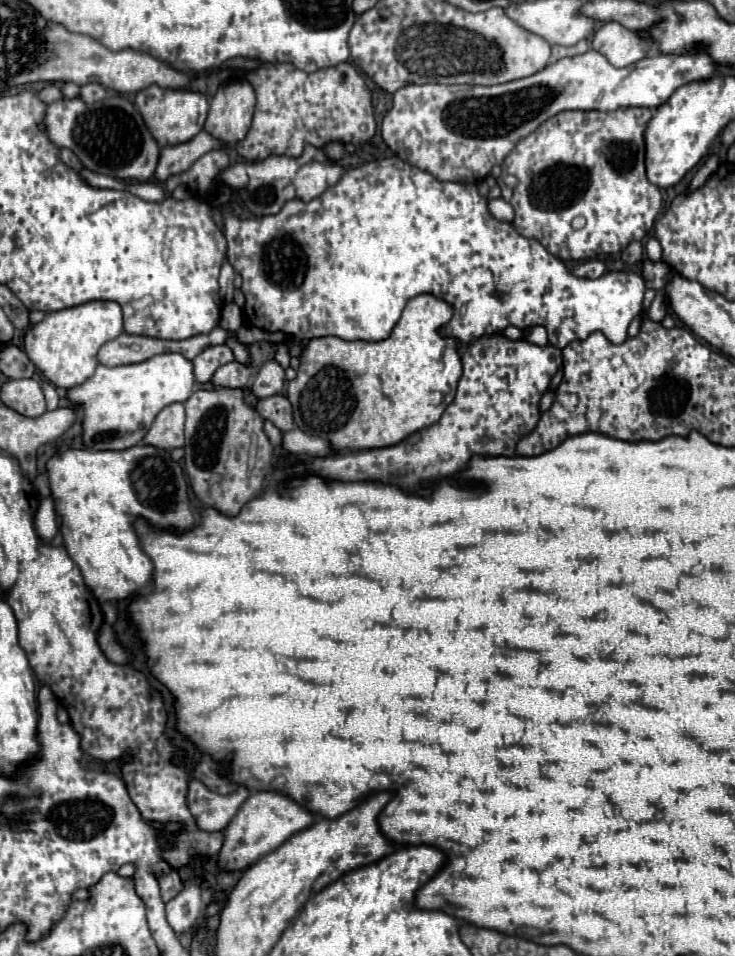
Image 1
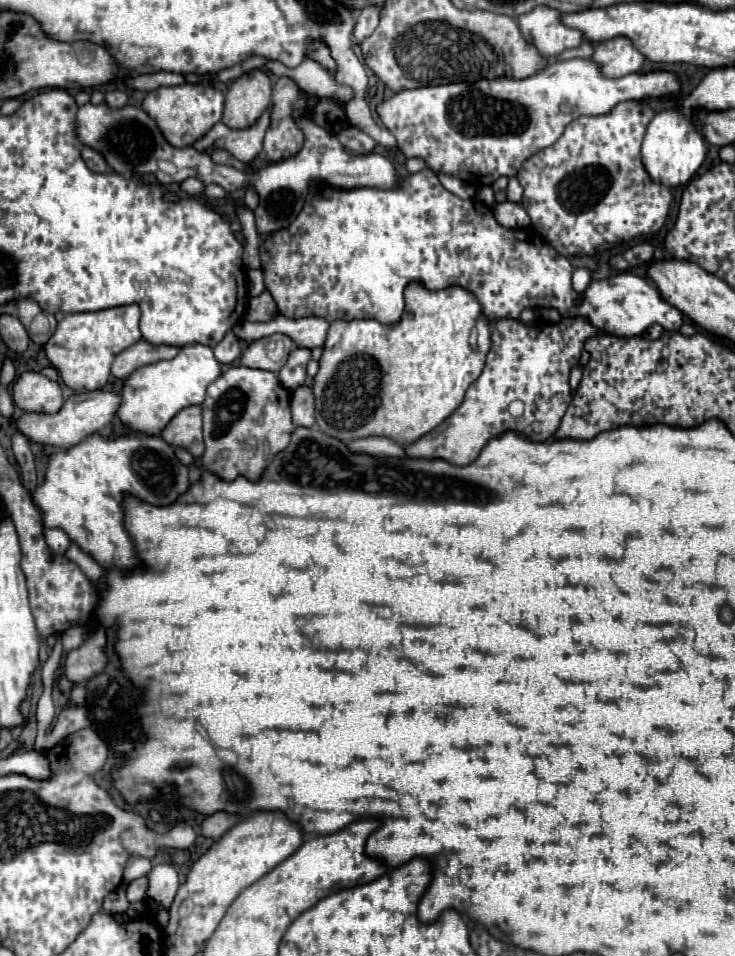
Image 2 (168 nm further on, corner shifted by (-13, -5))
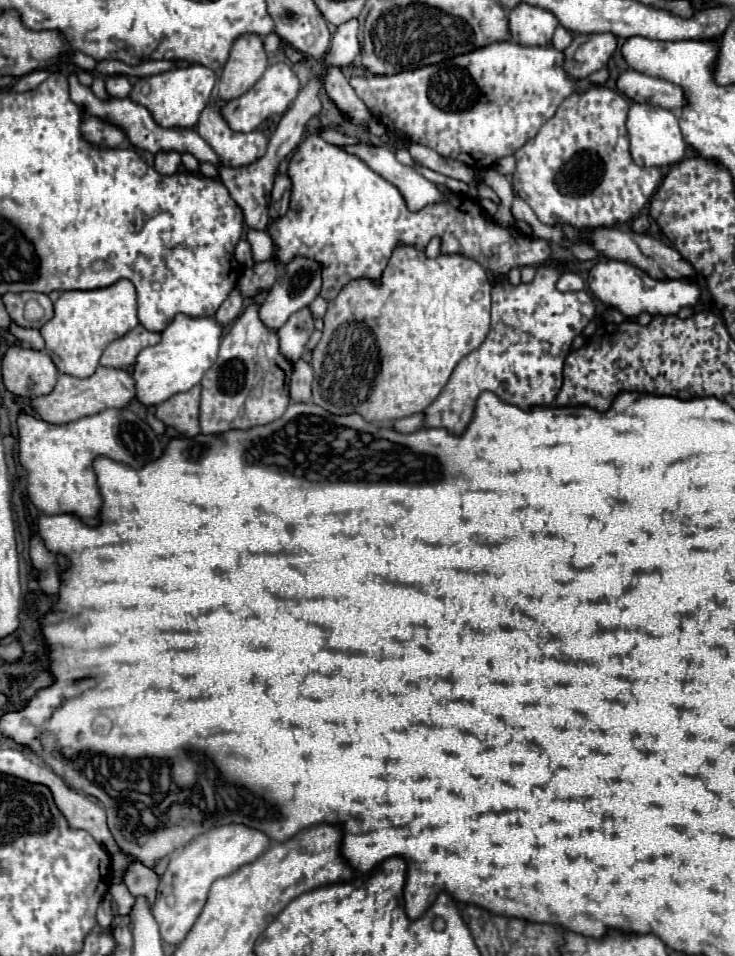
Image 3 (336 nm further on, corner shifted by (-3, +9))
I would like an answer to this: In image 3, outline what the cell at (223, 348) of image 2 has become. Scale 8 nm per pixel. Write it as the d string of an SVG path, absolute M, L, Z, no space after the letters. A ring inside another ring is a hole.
M234 289L232 293L230 293L230 297L220 305L220 309L216 311L216 321L222 325L222 327L226 327L226 325L230 325L232 323L232 319L236 319L240 313L242 313L242 307L244 307L244 299L242 299L242 295L238 293L238 289Z

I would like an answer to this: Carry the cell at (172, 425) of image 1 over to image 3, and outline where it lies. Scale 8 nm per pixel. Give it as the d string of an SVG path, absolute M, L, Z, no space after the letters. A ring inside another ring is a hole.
M200 385L160 403L156 407L156 417L168 427L176 429L180 437L190 439L200 433L198 405L200 405Z

